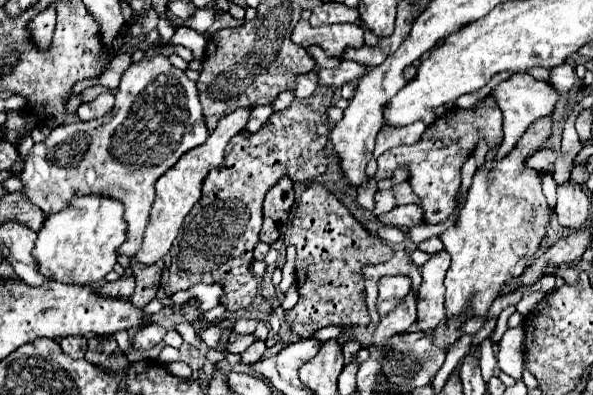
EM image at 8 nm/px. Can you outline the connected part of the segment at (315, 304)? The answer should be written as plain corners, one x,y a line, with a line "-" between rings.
312,183
300,195
284,243
286,247
296,247
296,287
300,299
292,311
286,311
286,323
290,323
292,333
310,339
318,329
328,325
370,325
366,301
362,299
362,269
372,263
386,263
392,257
392,249
386,241
372,235
358,219
354,219
334,193
320,183

